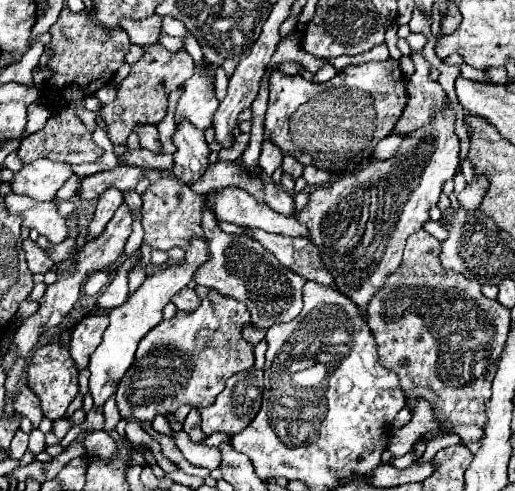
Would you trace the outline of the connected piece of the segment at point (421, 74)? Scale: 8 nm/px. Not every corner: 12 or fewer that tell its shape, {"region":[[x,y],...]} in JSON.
{"region":[[412,52],[408,104],[392,134],[408,134],[430,120],[446,98],[430,80],[430,62]]}

